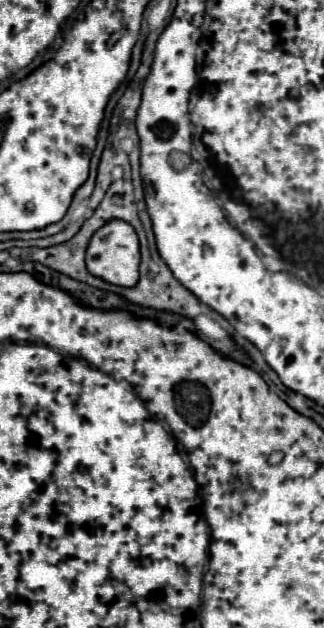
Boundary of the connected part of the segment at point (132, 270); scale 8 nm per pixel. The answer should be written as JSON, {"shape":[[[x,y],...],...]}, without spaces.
{"shape":[[[110,220],[94,232],[86,248],[86,266],[94,276],[104,278],[106,282],[116,286],[134,286],[138,282],[138,264],[140,264],[138,236],[128,222]]]}

